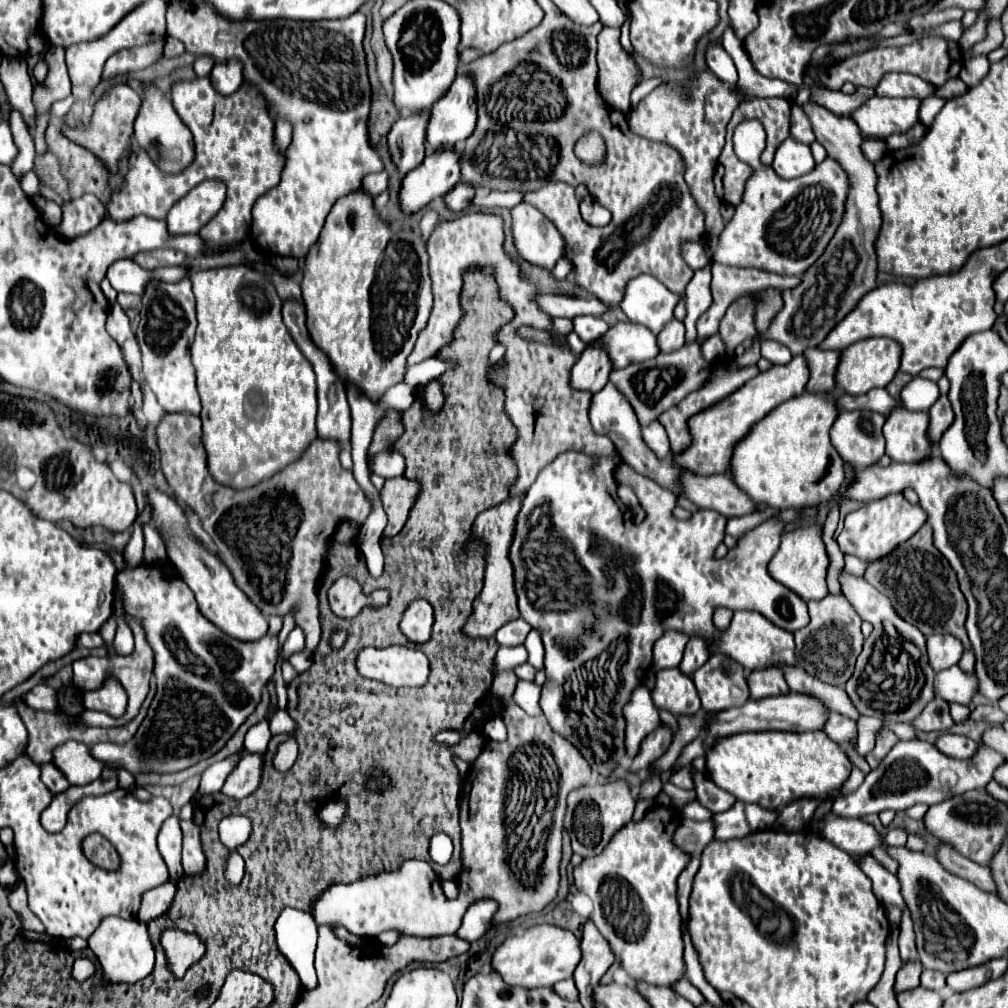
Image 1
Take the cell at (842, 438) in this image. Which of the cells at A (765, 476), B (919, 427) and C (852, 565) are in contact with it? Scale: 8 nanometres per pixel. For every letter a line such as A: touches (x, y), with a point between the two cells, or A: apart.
A: touches (831, 441)
B: touches (883, 435)
C: apart

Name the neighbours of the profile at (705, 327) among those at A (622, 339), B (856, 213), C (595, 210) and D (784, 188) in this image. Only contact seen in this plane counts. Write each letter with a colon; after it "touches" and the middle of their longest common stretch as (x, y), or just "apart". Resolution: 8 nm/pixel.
A: apart
B: touches (794, 286)
C: apart
D: touches (756, 268)

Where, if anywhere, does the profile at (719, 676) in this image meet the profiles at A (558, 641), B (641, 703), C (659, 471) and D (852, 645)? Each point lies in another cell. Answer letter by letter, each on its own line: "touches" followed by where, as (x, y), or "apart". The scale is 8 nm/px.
A: touches (731, 658)
B: apart
C: apart
D: apart

